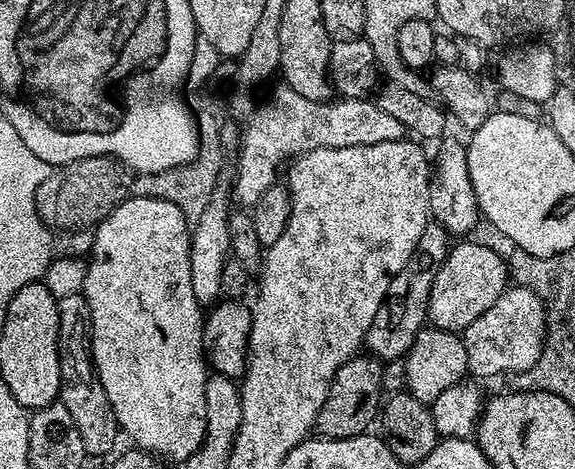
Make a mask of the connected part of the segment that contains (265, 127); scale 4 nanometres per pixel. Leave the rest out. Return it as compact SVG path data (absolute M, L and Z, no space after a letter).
M279 85L266 100L259 102L254 110L250 112L245 120L246 132L242 135L242 148L238 151L238 172L232 178L232 195L238 199L243 208L253 208L256 201L260 201L260 193L268 189L278 176L278 166L282 162L293 160L299 155L305 155L307 151L315 151L321 147L359 147L360 145L376 145L384 141L394 141L403 138L407 134L404 125L396 121L396 117L388 117L384 109L378 107L377 102L369 98L364 99L344 99L335 101L310 101L308 97L296 93L296 89Z

